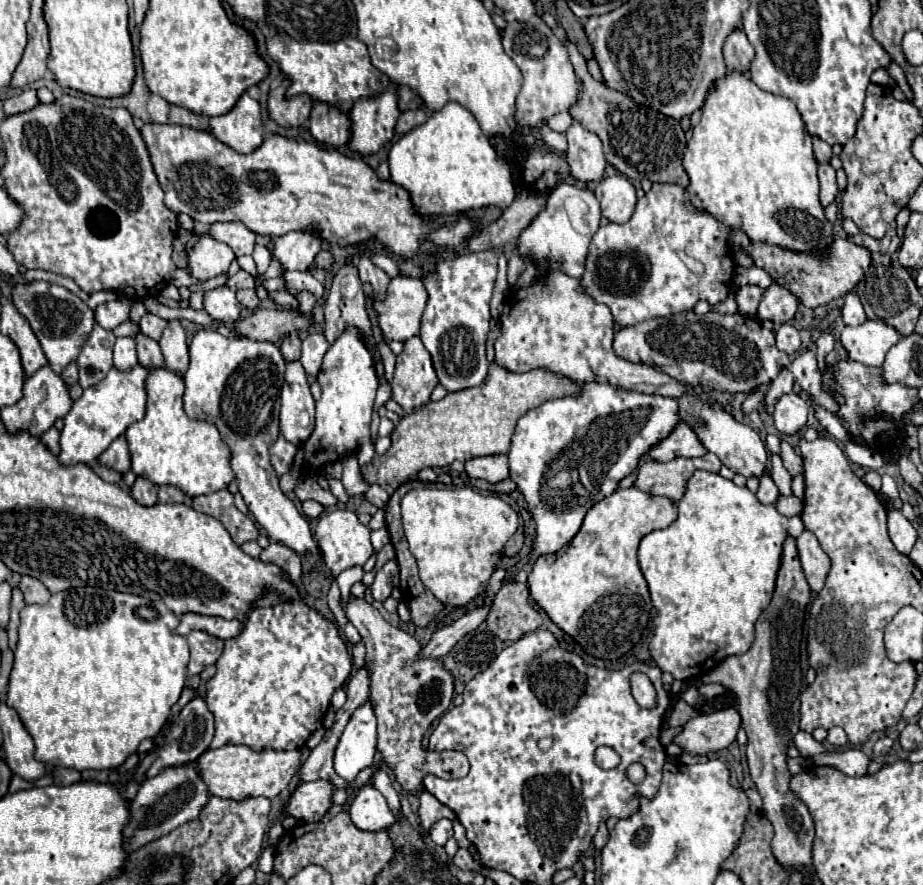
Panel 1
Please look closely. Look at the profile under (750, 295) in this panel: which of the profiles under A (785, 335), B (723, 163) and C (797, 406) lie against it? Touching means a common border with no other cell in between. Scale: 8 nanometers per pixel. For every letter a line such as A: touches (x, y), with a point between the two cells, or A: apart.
A: apart
B: apart
C: apart

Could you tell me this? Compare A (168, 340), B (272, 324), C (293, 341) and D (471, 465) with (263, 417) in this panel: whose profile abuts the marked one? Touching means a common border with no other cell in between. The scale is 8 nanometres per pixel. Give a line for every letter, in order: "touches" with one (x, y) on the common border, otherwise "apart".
A: touches (189, 358)
B: touches (260, 341)
C: touches (281, 352)
D: apart

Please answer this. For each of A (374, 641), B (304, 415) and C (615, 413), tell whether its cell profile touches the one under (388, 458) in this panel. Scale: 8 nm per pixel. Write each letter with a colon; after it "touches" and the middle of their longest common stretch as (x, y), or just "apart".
A: apart
B: apart
C: touches (536, 407)

